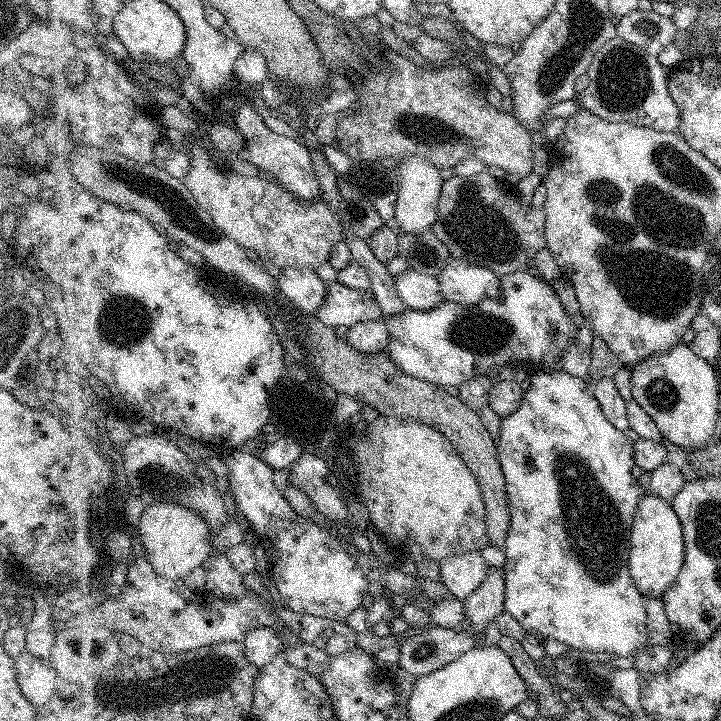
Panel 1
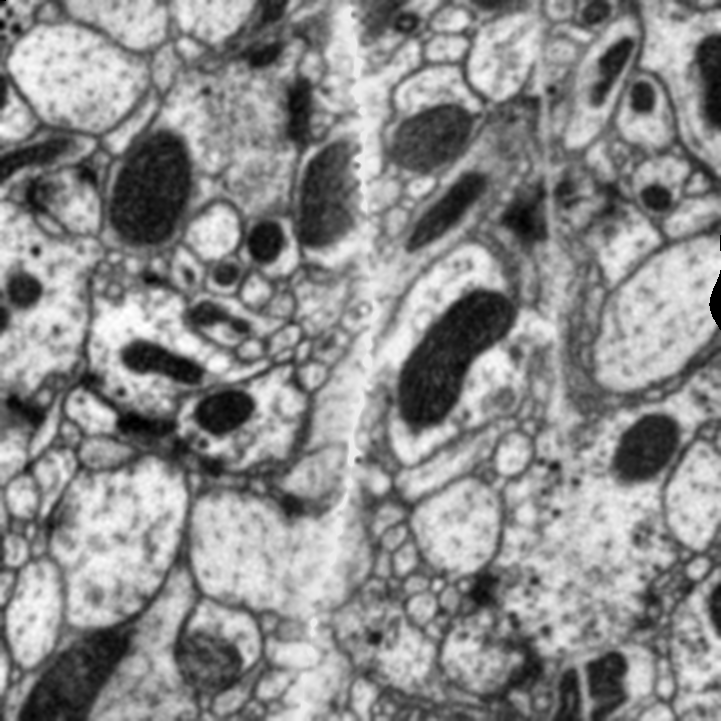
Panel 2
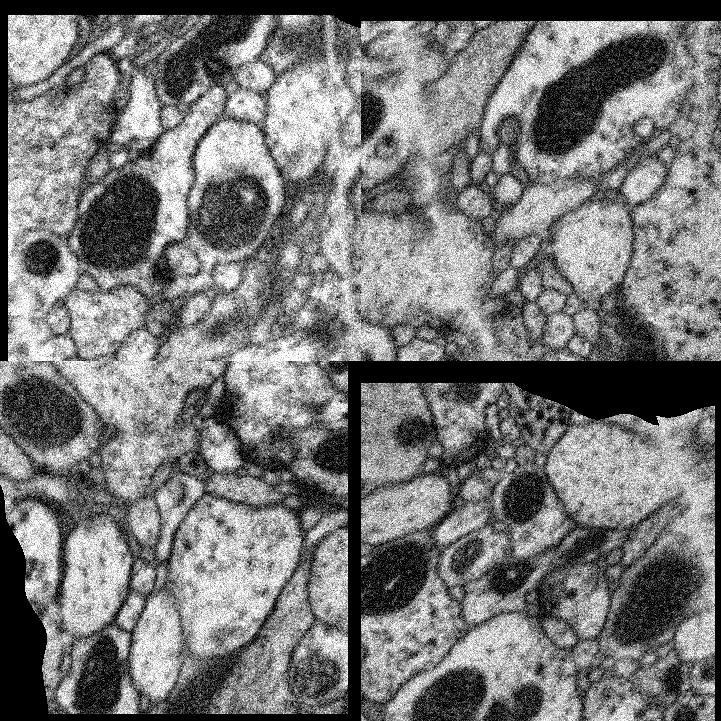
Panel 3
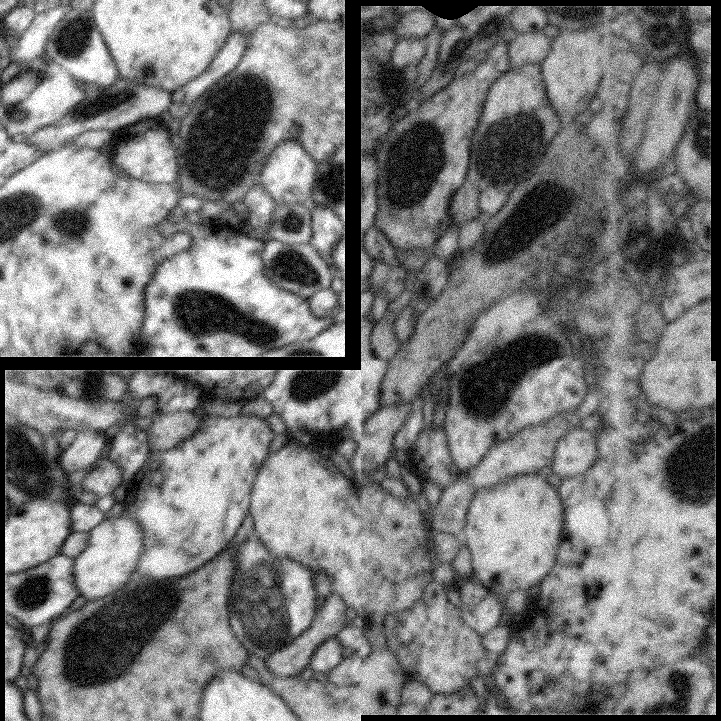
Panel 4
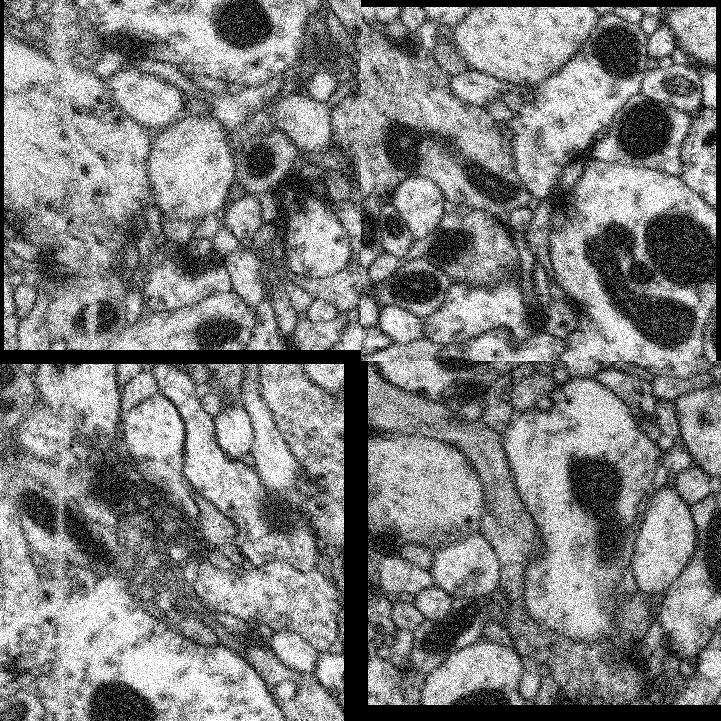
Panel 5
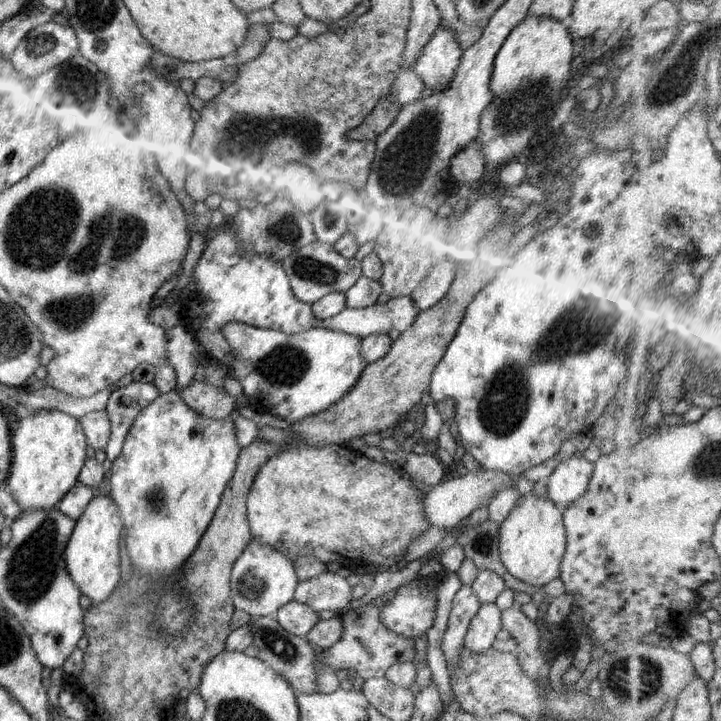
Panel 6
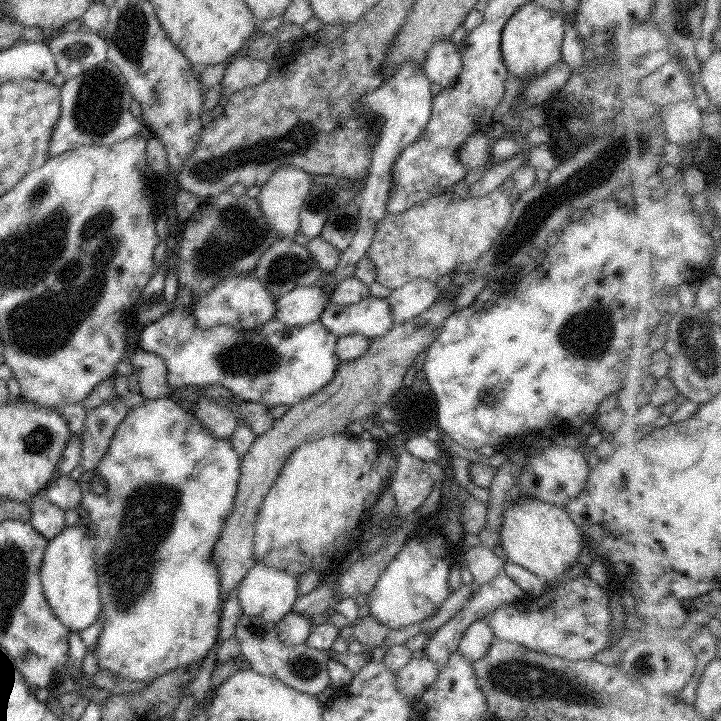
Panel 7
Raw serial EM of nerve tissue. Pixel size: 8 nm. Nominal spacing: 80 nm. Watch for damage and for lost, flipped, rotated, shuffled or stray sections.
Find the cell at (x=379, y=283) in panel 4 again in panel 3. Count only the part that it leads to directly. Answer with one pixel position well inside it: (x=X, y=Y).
(x=98, y=319)

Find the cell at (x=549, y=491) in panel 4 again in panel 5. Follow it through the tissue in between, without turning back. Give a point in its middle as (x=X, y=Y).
(x=193, y=174)

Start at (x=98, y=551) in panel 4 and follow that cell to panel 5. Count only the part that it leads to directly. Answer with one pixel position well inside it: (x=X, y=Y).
(x=666, y=545)

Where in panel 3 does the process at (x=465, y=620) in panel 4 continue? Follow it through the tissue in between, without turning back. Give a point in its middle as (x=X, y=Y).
(x=558, y=329)

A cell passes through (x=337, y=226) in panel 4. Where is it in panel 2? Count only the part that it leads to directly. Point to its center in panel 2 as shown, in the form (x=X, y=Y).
(x=257, y=291)

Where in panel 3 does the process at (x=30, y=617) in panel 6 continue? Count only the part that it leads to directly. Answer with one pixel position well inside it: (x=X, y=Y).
(x=97, y=691)

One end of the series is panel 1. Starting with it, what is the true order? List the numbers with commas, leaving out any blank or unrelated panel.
1, 7, 5, 6, 3, 2, 4

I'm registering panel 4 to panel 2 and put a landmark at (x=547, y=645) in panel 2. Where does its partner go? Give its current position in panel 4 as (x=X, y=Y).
(x=606, y=665)

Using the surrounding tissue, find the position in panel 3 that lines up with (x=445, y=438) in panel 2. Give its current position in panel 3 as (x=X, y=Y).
(x=579, y=157)

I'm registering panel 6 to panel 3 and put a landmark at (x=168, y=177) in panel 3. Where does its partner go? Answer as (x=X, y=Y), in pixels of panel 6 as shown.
(x=460, y=98)

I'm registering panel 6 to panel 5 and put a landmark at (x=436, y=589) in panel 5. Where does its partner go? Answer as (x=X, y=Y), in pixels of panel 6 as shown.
(x=286, y=607)

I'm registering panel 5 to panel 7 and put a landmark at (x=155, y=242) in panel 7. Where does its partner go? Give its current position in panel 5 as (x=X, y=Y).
(x=554, y=257)

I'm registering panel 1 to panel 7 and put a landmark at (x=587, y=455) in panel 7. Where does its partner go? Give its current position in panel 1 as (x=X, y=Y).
(x=118, y=440)

